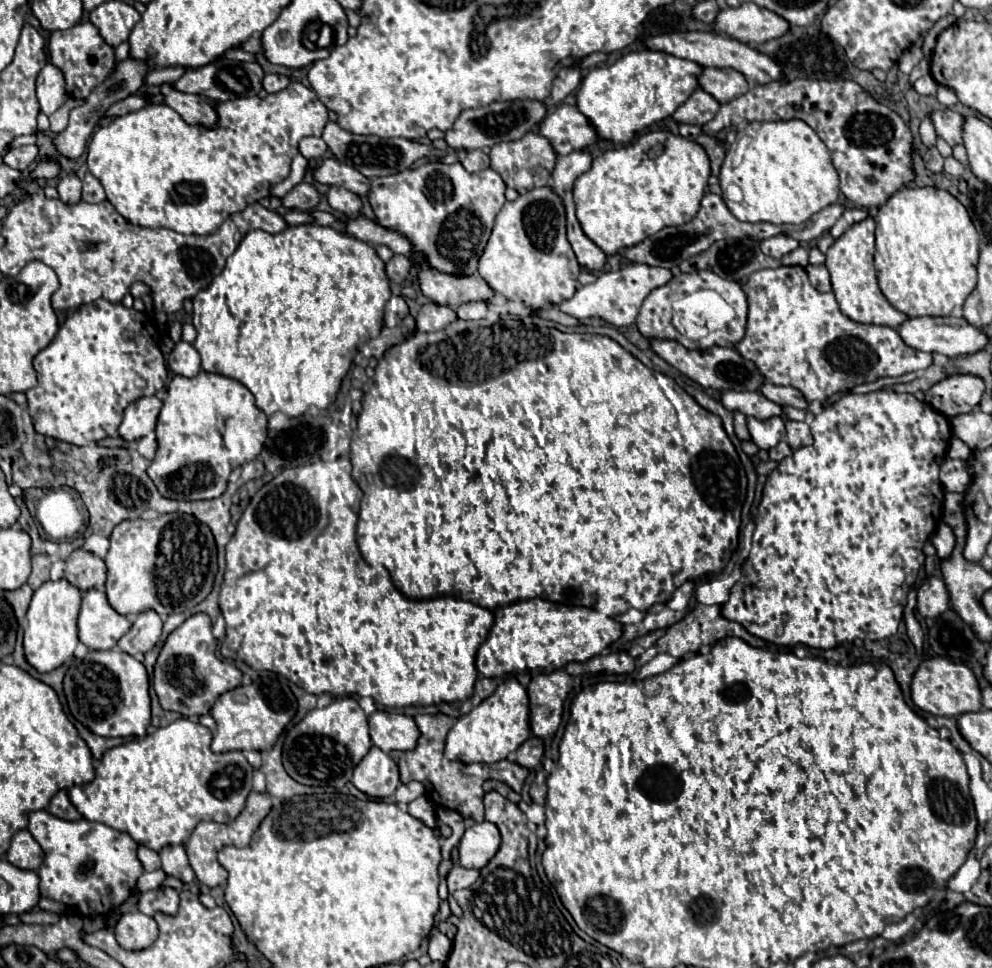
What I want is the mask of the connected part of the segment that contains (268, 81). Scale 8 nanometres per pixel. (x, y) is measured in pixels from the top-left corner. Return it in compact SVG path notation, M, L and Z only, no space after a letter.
M267 74L263 78L263 88L267 92L279 92L279 90L287 88L287 84L289 84L289 80L285 76L279 76L279 74Z

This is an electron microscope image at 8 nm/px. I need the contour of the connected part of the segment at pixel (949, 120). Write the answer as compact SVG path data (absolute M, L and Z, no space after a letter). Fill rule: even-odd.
M931 110L929 118L937 136L941 136L949 146L963 144L963 114L953 110Z

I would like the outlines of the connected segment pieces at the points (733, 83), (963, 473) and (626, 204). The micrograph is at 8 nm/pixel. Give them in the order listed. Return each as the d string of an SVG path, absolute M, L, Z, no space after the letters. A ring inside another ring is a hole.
M703 66L699 74L699 88L711 94L721 104L727 104L733 98L747 92L747 82L743 80L743 74L737 70Z
M947 458L941 464L941 484L947 492L965 492L971 484L971 476L967 472L967 462Z
M667 130L647 132L635 144L599 154L591 170L575 180L577 220L589 240L607 256L615 256L665 226L691 220L699 210L709 174L709 158L699 144Z

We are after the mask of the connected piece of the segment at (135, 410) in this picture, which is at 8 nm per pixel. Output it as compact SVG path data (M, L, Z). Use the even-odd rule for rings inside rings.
M157 396L139 398L137 402L129 404L125 408L125 416L119 426L121 438L127 442L135 442L135 440L147 436L149 432L153 432L159 410L161 410L161 400Z

